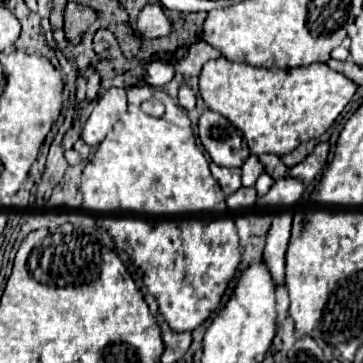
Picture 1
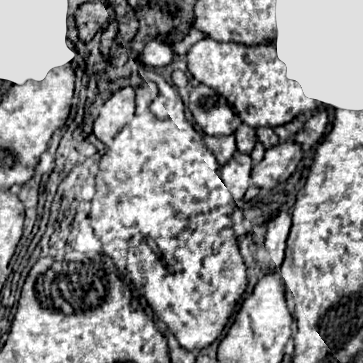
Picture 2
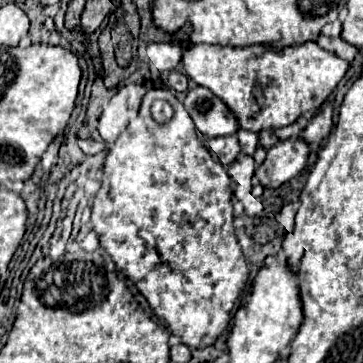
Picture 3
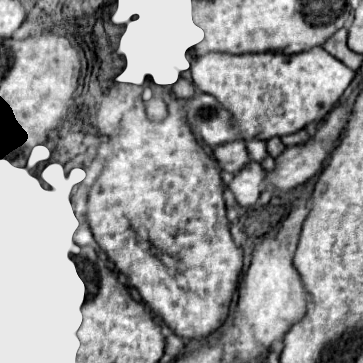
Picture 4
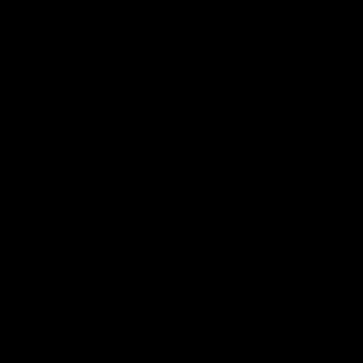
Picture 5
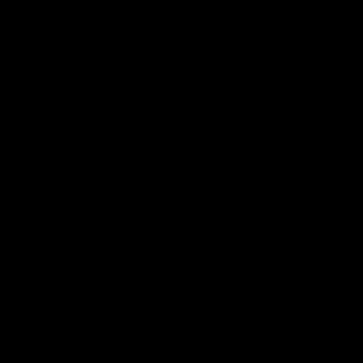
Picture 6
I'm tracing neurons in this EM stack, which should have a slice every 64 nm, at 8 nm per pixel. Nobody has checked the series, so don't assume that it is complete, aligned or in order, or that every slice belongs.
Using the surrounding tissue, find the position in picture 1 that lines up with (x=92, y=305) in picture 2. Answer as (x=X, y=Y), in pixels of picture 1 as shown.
(x=85, y=282)

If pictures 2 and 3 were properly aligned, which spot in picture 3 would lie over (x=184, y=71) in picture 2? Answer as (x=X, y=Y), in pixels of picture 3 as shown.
(x=184, y=73)

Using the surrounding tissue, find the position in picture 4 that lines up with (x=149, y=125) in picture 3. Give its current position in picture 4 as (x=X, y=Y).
(x=142, y=118)

